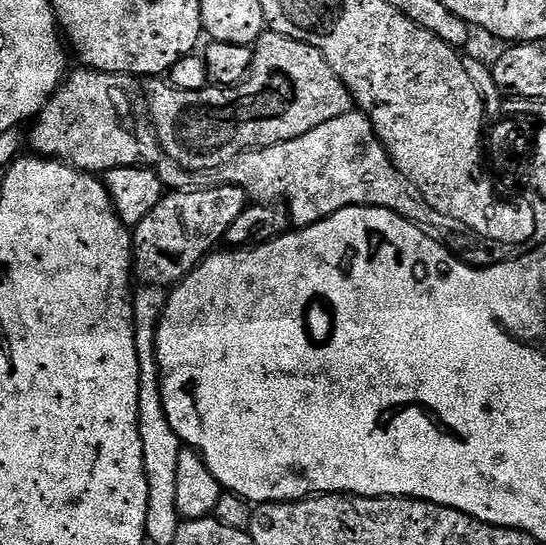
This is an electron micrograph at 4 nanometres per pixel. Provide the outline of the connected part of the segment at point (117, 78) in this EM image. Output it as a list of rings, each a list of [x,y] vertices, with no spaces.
[[[78,70],[66,76],[65,82],[30,124],[29,147],[35,150],[32,152],[92,173],[105,173],[118,167],[155,167],[164,154],[150,122],[135,123],[133,116],[118,111],[118,107],[130,105],[131,94],[137,91],[136,80],[129,75]]]

